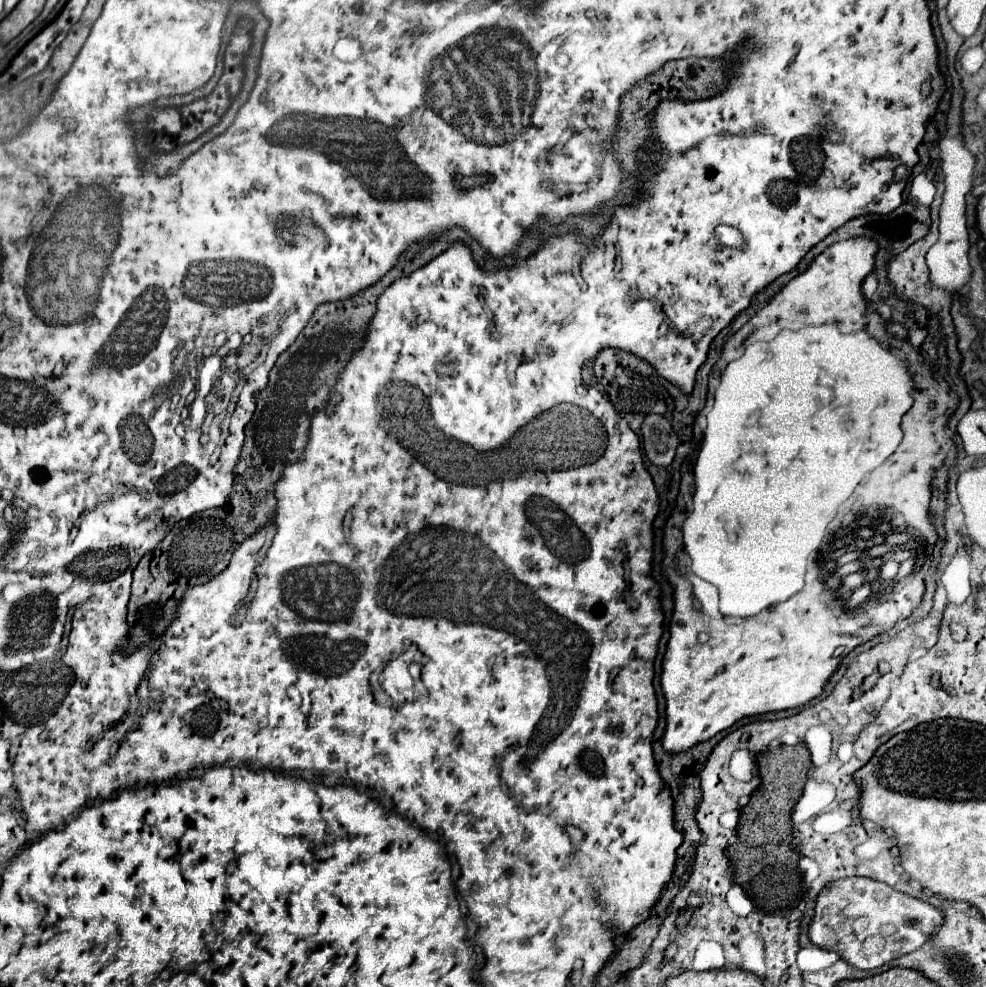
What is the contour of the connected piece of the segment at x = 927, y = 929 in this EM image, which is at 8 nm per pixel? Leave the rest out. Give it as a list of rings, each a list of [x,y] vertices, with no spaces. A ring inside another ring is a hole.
[[[854,876],[836,880],[820,892],[810,926],[810,940],[824,950],[838,952],[860,970],[872,970],[918,950],[942,924],[944,912],[940,908],[898,892],[884,882]]]

